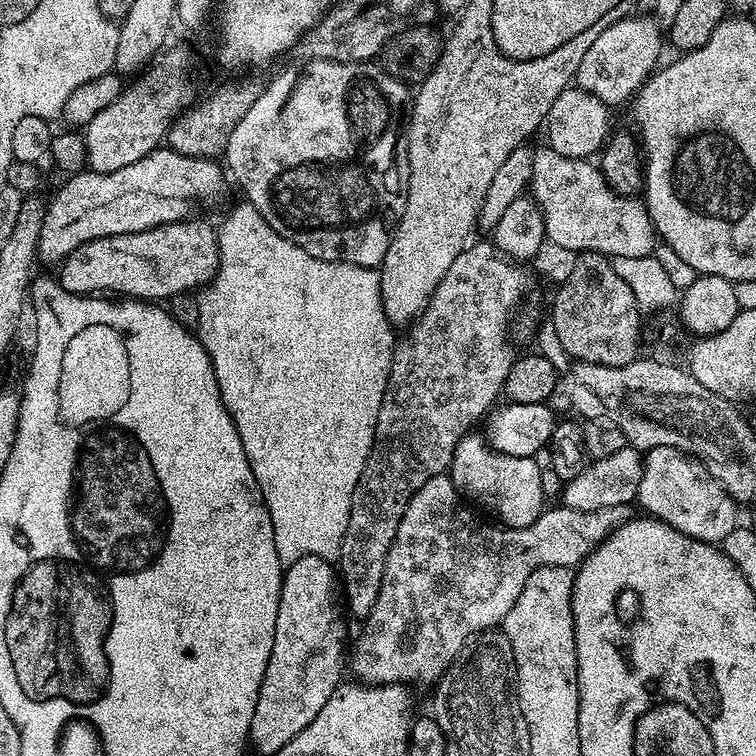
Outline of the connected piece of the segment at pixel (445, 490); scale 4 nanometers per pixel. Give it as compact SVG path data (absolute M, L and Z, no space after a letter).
M448 474L432 476L430 482L410 498L406 514L402 514L402 522L398 522L398 534L386 554L382 586L374 610L363 621L364 629L356 640L356 649L350 652L350 672L356 675L353 677L357 681L368 686L408 686L411 680L431 685L439 681L464 644L479 632L495 629L504 616L510 614L510 606L514 606L518 594L522 594L522 586L526 586L526 578L530 578L534 570L542 566L575 569L615 528L634 516L632 504L585 512L557 506L541 511L530 526L509 528L495 523L483 524L464 507L468 506Z

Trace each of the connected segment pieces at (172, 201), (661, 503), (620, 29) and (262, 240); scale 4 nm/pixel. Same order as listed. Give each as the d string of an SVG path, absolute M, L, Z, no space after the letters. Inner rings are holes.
M161 146L155 148L150 154L146 154L142 158L138 158L138 162L130 162L130 166L122 166L122 170L110 170L109 172L93 172L91 170L81 170L79 172L71 173L67 177L68 180L56 193L53 194L52 200L47 201L44 210L44 221L42 222L42 230L40 231L40 246L38 249L39 259L45 260L48 264L58 265L64 262L69 254L76 248L80 247L92 239L106 238L107 236L114 236L120 234L134 234L136 231L150 230L152 227L162 226L164 223L178 223L186 219L195 217L196 212L203 204L212 204L224 192L224 176L226 180L226 172L223 167L219 168L219 163L216 160L203 160L197 156L187 156L186 154L178 154L173 148Z
M658 446L647 449L643 462L636 500L648 511L645 513L649 517L670 525L690 538L717 546L738 527L738 501L708 473L699 460L670 446Z
M627 18L610 26L590 45L590 50L586 50L582 66L576 71L575 83L607 106L631 101L661 63L660 47L666 40L660 37L660 31L661 25L652 18Z
M240 202L240 205L221 224L218 224L216 236L218 250L220 251L220 264L217 266L216 274L211 283L198 296L200 301L200 326L198 335L202 343L204 343L204 348L208 351L209 358L212 359L214 374L220 387L220 397L230 414L230 418L234 422L234 426L238 430L238 438L242 438L242 446L246 450L246 458L250 462L250 470L254 470L254 478L262 490L262 498L266 502L266 510L270 510L270 522L274 526L274 546L278 546L278 558L281 565L284 566L298 562L298 558L306 558L307 556L317 556L329 562L335 561L340 555L342 538L346 534L346 522L350 518L350 502L354 498L354 490L358 486L358 478L366 466L368 455L372 452L372 443L374 442L376 423L378 422L378 410L384 401L384 395L388 389L388 375L392 369L392 354L394 351L392 332L394 332L394 328L393 325L389 324L388 315L384 312L384 299L382 298L382 290L380 289L380 273L375 268L363 268L362 266L354 266L353 264L339 264L336 260L319 260L310 254L306 254L306 250L302 250L294 242L290 242L277 234L268 225L266 218L262 214L258 214L255 206L247 202Z

